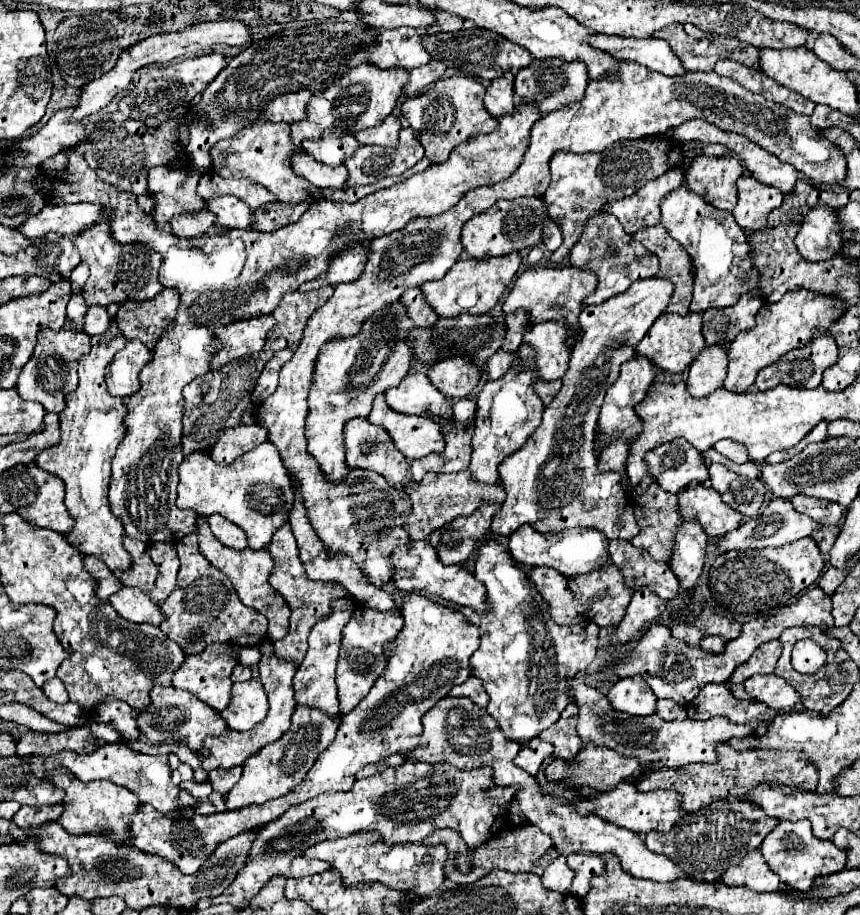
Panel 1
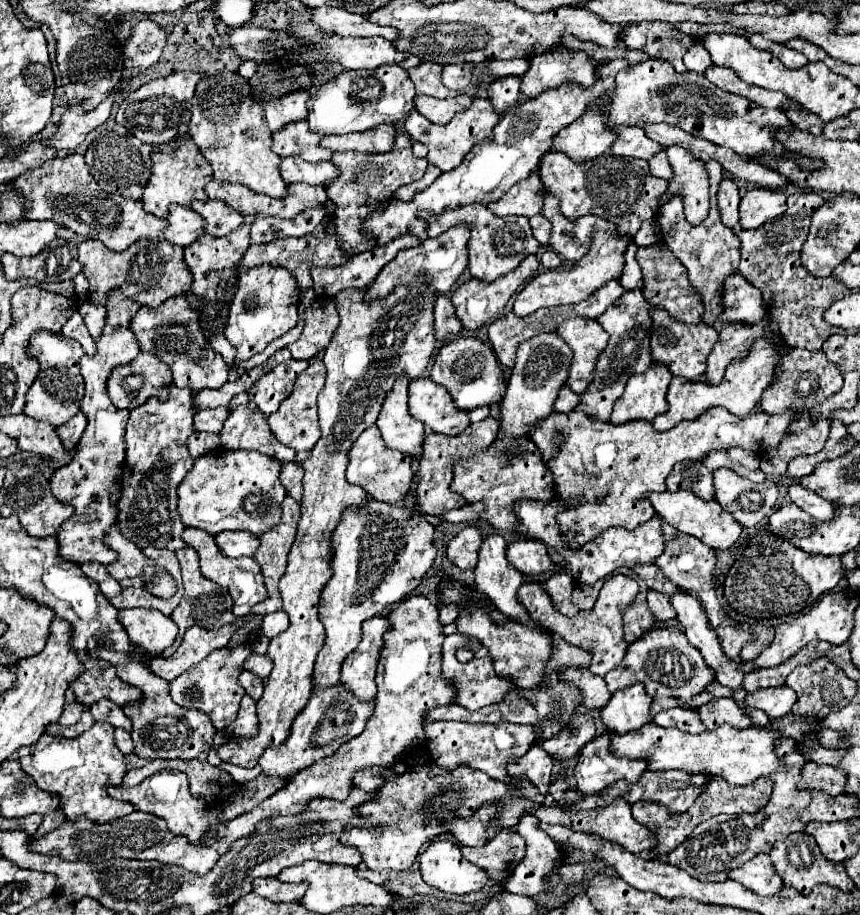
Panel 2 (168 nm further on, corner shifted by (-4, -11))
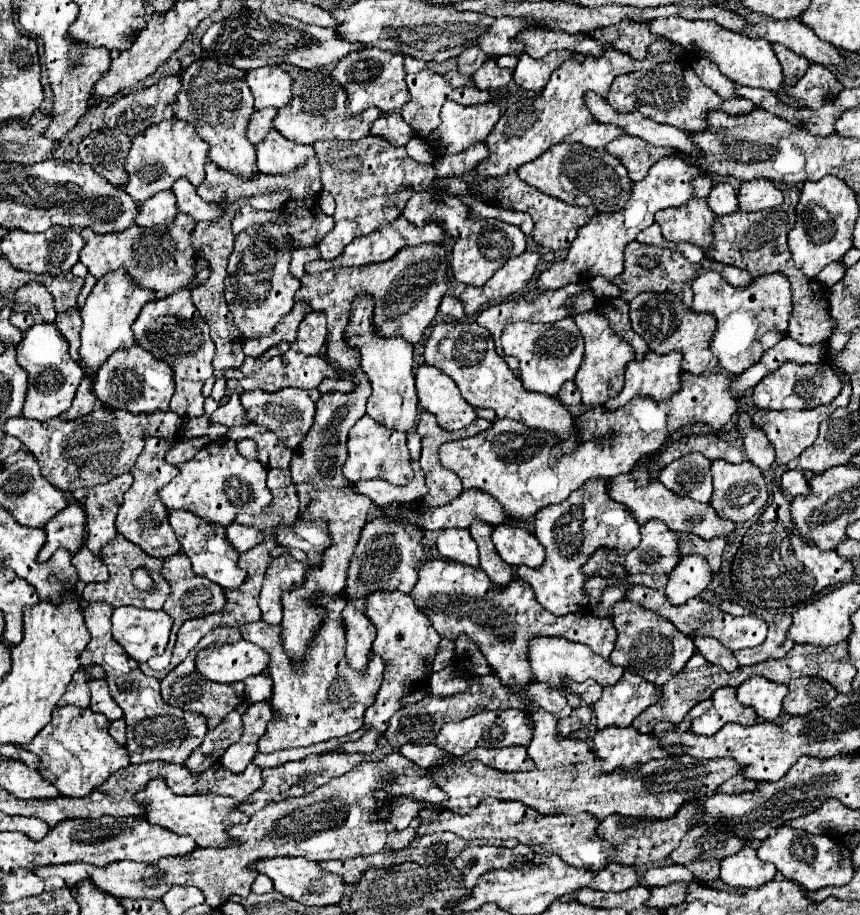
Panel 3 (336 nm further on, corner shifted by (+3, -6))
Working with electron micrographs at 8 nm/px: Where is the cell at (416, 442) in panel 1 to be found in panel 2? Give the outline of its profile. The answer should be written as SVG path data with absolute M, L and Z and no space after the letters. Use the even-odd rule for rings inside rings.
M398 377L392 391L386 395L376 421L384 445L412 459L422 457L424 425L408 413L408 379Z

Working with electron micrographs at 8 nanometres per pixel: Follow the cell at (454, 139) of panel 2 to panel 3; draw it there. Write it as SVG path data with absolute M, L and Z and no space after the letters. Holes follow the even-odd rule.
M457 102L443 104L443 122L433 132L437 154L459 154L475 142L485 140L501 118L497 104L461 106Z

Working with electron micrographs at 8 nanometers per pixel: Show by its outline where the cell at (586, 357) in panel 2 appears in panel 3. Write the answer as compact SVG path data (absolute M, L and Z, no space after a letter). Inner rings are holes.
M589 310L581 316L575 316L575 322L585 338L585 358L575 376L575 384L583 394L583 404L597 406L605 404L609 398L615 398L625 386L625 366L633 360L635 350L627 340L623 340L609 324L607 316Z

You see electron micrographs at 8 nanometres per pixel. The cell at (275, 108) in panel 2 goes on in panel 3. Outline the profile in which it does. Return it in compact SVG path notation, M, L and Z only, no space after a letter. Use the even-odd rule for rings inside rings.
M263 66L257 70L249 70L245 74L245 82L255 98L255 108L281 108L289 102L293 80L279 66Z

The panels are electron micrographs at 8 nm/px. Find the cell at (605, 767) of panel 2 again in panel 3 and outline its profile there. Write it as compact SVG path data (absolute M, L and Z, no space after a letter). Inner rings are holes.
M609 726L599 730L593 736L595 752L603 760L605 772L611 772L617 766L623 768L637 768L649 760L667 758L669 752L659 746L657 738L651 734L641 734L633 726L617 728Z

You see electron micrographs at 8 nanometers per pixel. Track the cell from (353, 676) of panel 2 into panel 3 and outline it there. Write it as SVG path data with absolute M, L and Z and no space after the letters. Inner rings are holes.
M353 604L345 606L343 620L347 630L345 658L353 670L363 670L371 652L371 642L375 638L373 626L369 624L369 618L363 612L359 612Z

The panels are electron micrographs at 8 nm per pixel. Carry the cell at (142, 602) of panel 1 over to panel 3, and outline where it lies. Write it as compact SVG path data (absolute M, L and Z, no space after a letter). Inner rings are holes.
M121 606L113 612L113 638L137 662L147 662L151 656L163 654L171 626L173 620L163 610Z

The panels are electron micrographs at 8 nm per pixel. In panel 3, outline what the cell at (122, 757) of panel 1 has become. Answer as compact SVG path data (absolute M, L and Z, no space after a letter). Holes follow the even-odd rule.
M153 780L153 784L149 784L149 788L145 788L145 792L141 792L141 796L137 796L139 800L145 800L145 804L149 804L149 822L151 824L159 824L175 834L181 836L191 836L197 846L201 848L231 848L235 844L235 840L227 834L227 828L248 822L250 817L237 809L239 800L233 800L229 796L193 796L193 798L179 798L173 792L169 792L169 788L165 788L163 780Z

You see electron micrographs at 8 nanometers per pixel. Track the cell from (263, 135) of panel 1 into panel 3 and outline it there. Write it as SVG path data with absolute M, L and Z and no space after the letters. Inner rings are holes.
M197 60L181 72L181 94L183 94L183 98L179 100L179 106L175 104L175 108L173 108L175 118L193 124L197 128L197 134L203 140L207 140L209 160L229 172L237 172L239 176L245 176L245 178L255 176L257 174L255 146L249 144L249 140L245 138L247 120L249 120L249 114L253 112L253 96L249 92L249 86L245 84L245 72L235 66L229 66L229 64L213 64L213 60Z

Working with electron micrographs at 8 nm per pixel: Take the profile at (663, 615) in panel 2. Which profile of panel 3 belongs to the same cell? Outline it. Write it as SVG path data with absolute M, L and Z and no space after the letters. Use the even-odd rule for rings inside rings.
M689 554L671 572L665 594L673 604L683 604L689 598L701 594L709 586L711 578L713 578L713 570L709 568L709 562L703 556Z

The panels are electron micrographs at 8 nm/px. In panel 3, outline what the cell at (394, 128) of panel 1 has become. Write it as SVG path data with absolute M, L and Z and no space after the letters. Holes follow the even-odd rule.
M299 70L293 76L291 90L293 90L291 102L277 110L273 126L281 136L297 144L313 144L317 140L359 140L369 134L373 120L377 120L377 116L381 114L381 110L373 106L369 106L359 114L349 114L345 110L345 100L347 100L345 88L337 84L329 72L323 70L313 70L313 72Z

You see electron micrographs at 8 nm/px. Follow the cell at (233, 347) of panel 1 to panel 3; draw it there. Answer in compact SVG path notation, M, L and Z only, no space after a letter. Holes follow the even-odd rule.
M289 200L281 208L277 222L253 224L237 234L235 250L229 258L225 278L225 300L231 314L235 316L235 326L247 340L269 336L275 324L291 312L295 304L293 296L299 290L299 280L289 272L291 252L295 248L301 248L301 244L317 246L331 228L333 218L323 214L317 202L313 202L313 206L307 206L303 202Z

